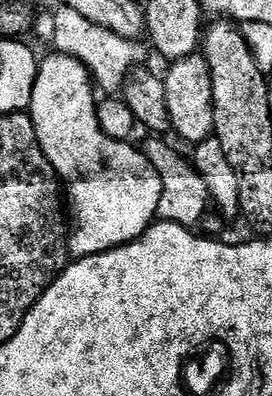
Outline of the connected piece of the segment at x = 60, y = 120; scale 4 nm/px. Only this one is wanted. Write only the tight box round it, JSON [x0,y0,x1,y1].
[30,53,162,260]

